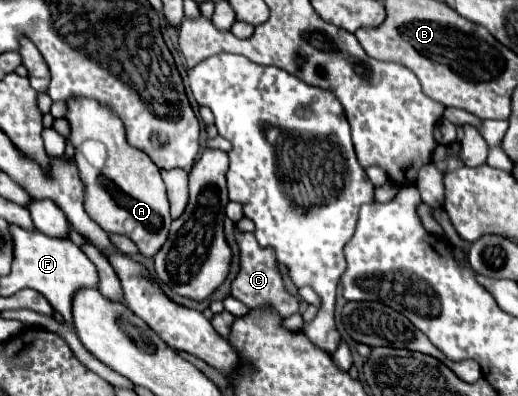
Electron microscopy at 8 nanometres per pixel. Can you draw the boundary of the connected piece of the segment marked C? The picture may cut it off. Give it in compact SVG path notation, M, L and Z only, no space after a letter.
M234 229L234 239L236 239L238 249L240 249L240 269L238 269L236 279L232 281L232 297L242 301L250 309L268 303L268 305L276 307L276 311L282 317L288 317L288 315L296 313L300 301L298 301L298 297L288 293L288 289L284 285L284 279L282 279L282 273L278 269L276 253L270 247L260 247L252 233L242 233L242 231Z

